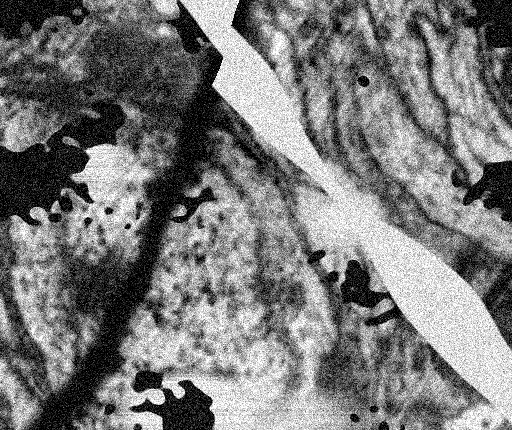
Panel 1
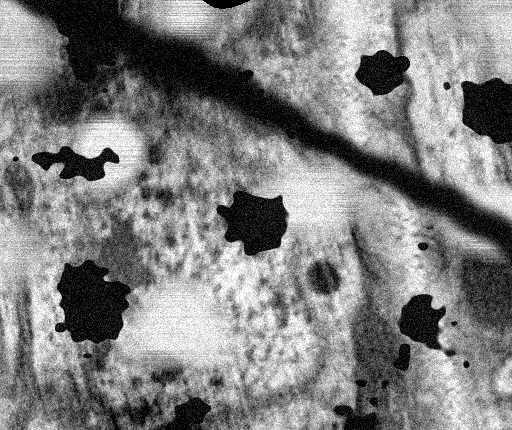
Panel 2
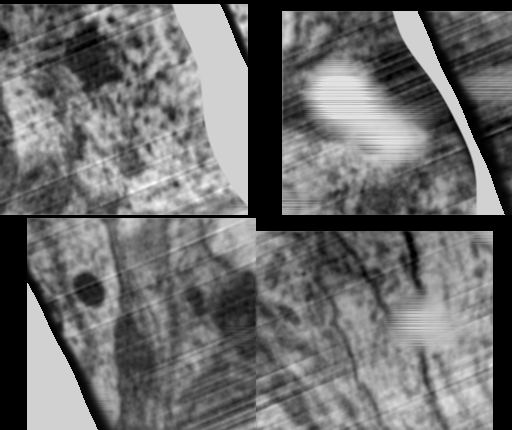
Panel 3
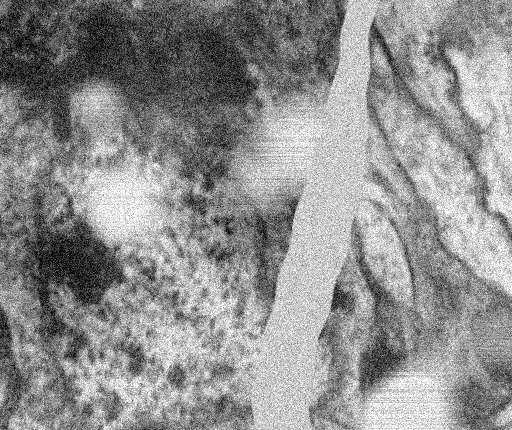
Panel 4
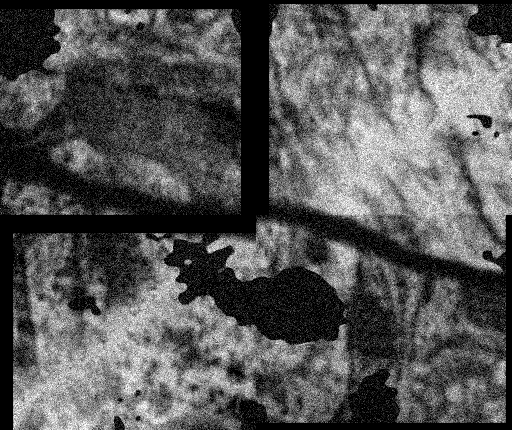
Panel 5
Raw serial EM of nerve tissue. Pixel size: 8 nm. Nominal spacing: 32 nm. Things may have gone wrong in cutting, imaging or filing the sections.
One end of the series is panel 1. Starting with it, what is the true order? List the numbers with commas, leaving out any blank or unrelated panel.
1, 4, 5, 2, 3

